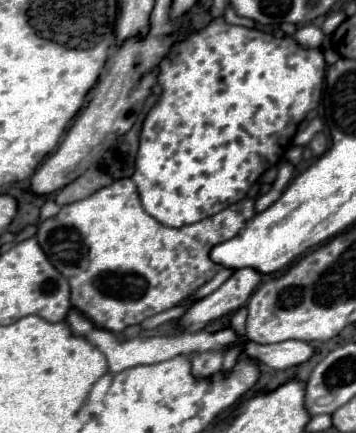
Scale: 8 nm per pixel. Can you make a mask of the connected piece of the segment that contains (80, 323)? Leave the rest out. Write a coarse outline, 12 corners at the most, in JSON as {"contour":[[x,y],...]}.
{"contour":[[81,312],[67,314],[85,336],[119,374],[139,364],[223,350],[241,342],[225,326],[215,332],[135,336],[119,340],[93,328]]}

